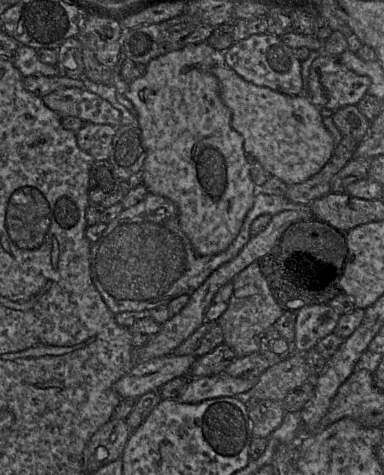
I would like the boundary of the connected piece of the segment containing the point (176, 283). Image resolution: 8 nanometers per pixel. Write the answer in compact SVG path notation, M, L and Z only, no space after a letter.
M257 190L254 204L247 213L237 237L230 246L216 255L201 256L195 252L180 227L176 205L165 197L148 192L146 197L138 204L123 209L107 224L100 238L91 244L90 270L93 283L109 310L114 314L125 311L151 310L160 305L168 305L170 301L181 295L191 296L212 272L235 258L250 240L251 224L258 216L262 214L274 216L283 211L311 213L310 205L293 203L285 196L267 195Z

